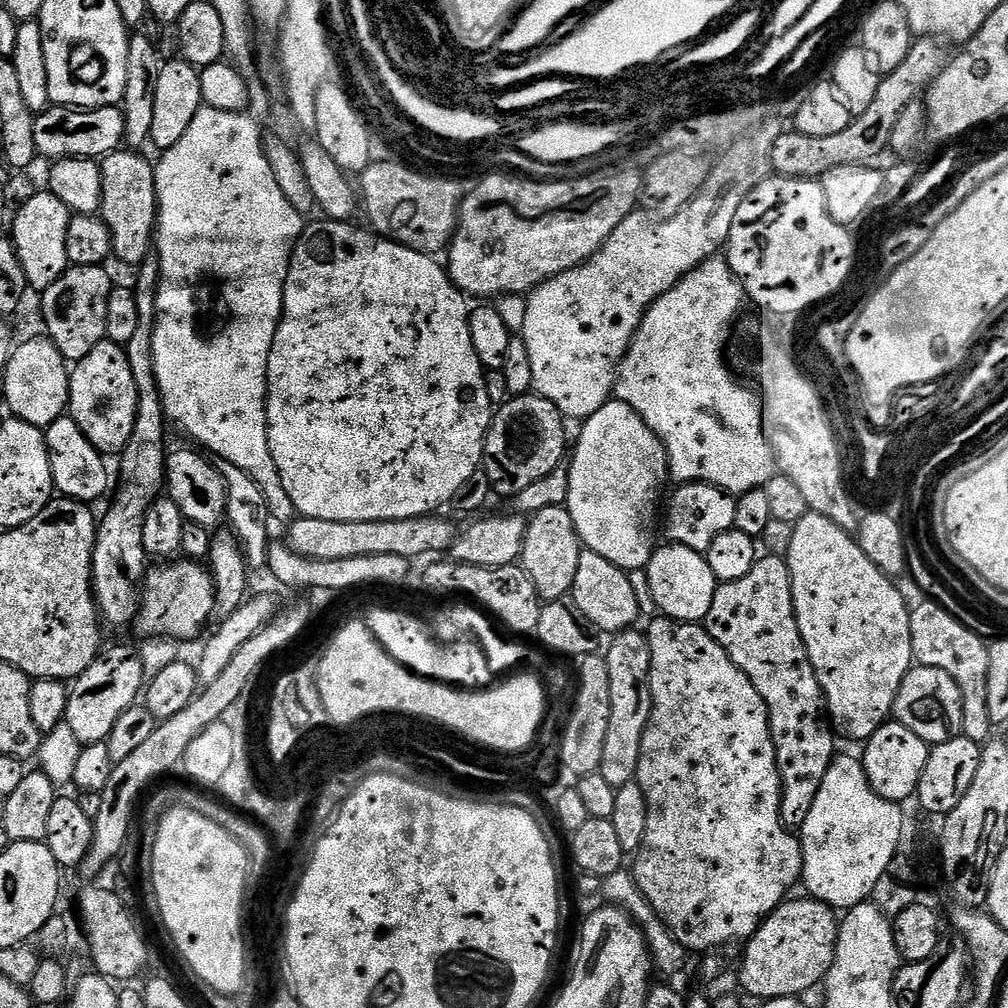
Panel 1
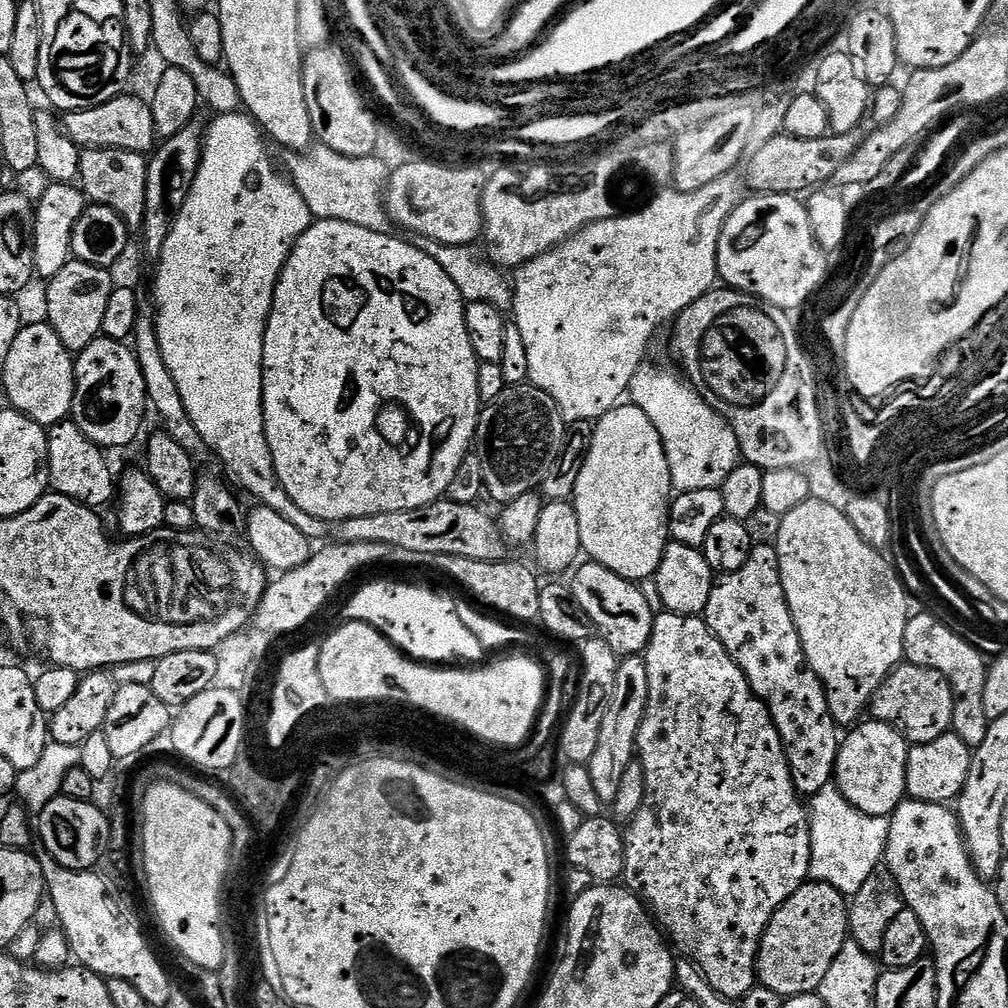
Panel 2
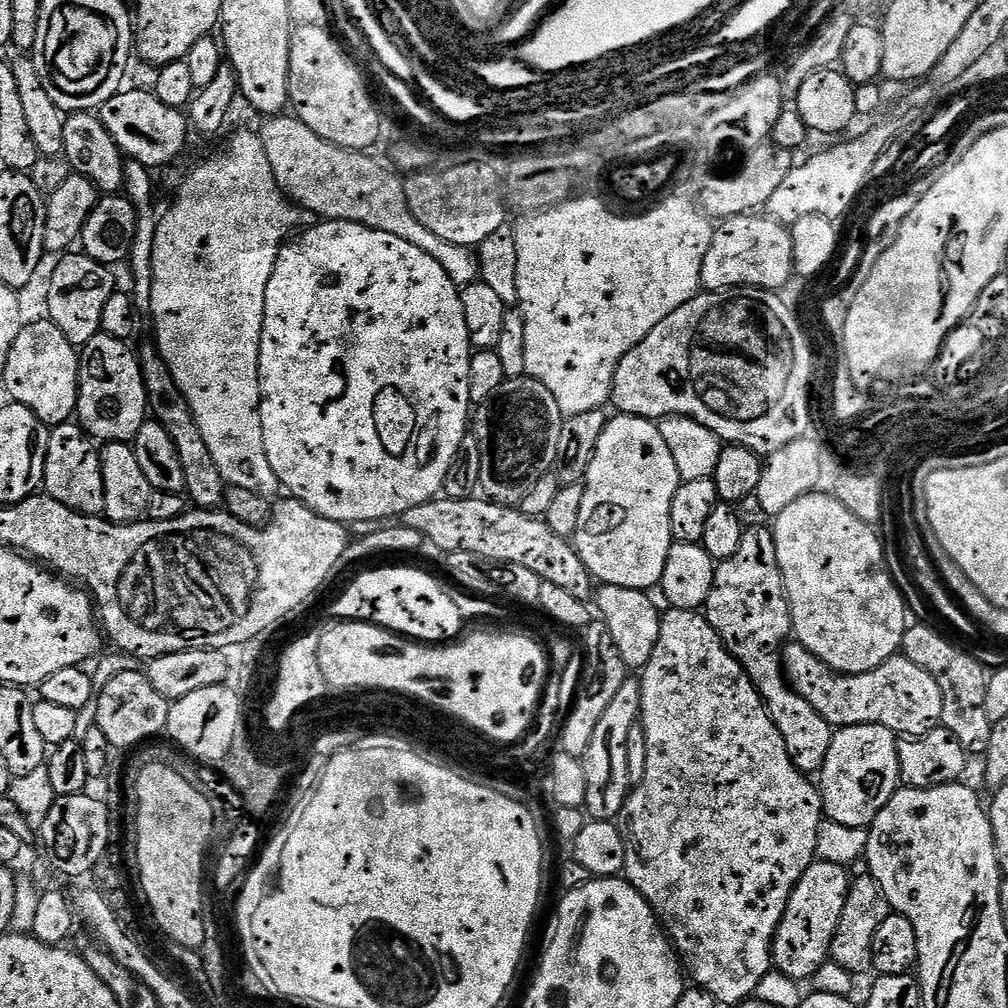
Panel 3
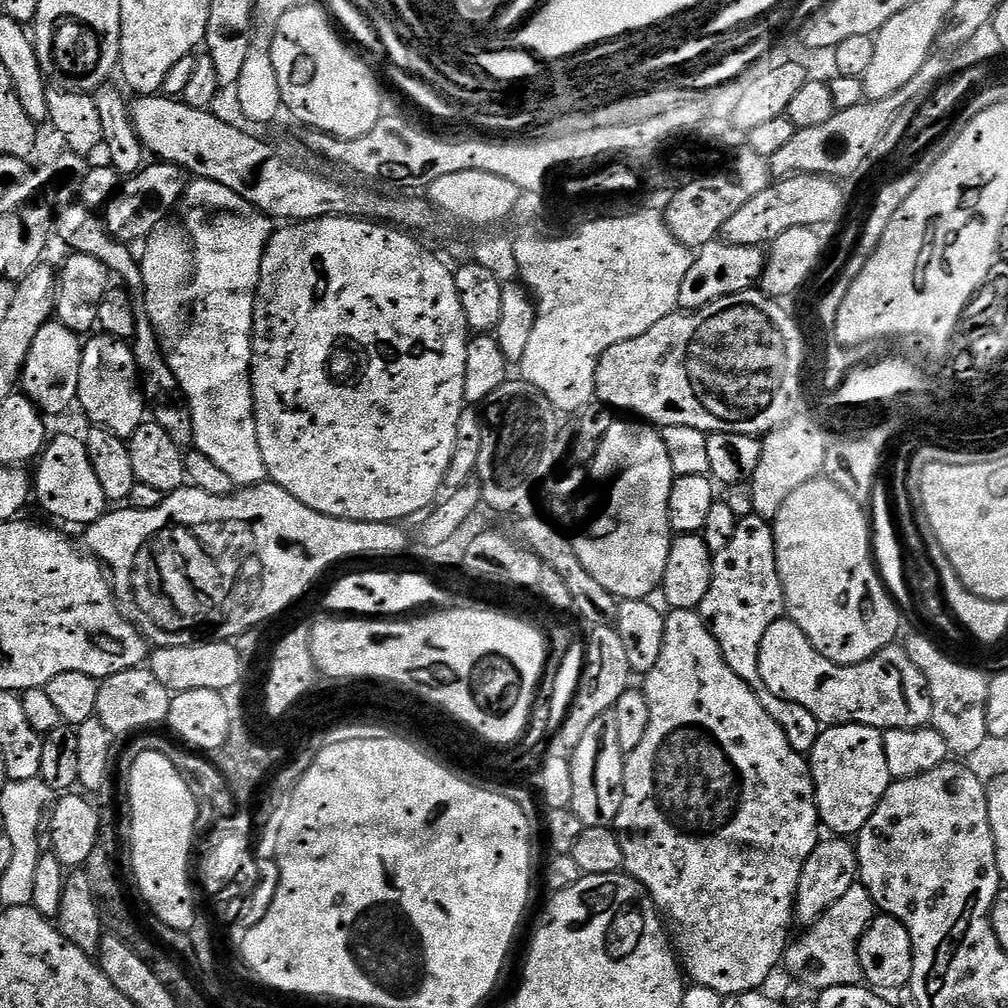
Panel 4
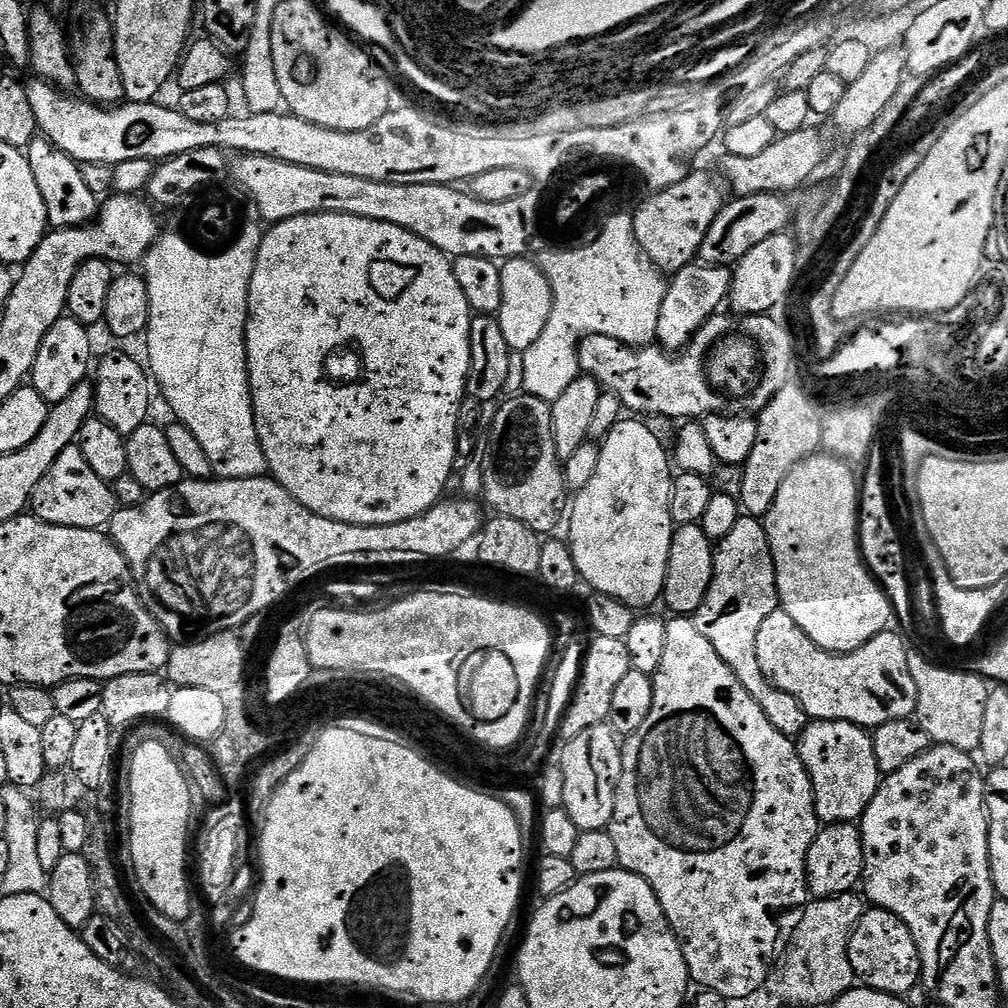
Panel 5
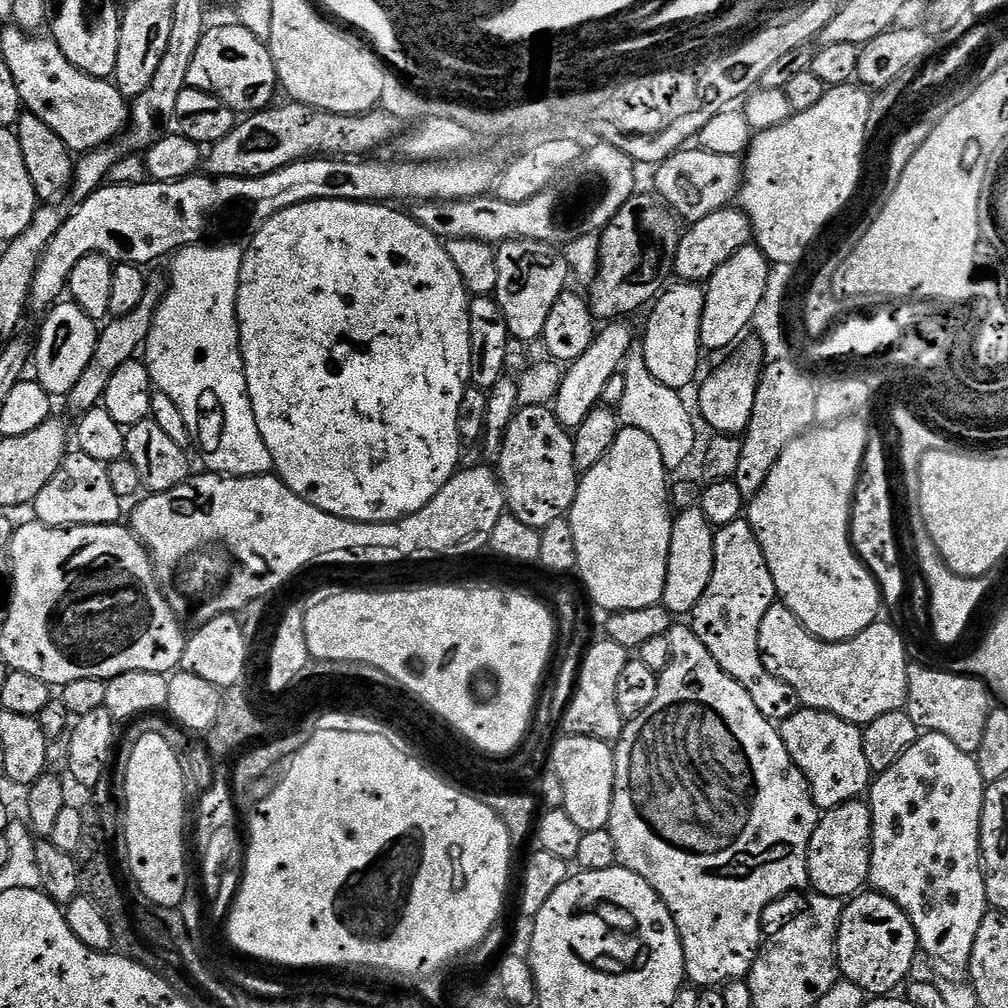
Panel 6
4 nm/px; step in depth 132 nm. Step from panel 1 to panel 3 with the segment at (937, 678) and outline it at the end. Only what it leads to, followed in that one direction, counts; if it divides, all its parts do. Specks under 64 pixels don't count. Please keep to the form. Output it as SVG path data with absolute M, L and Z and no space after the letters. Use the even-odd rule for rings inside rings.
M789 642L782 649L782 665L789 688L806 698L833 729L877 724L897 734L921 736L941 727L942 690L938 690L938 682L903 654L891 656L869 672L848 674L826 666L804 644Z

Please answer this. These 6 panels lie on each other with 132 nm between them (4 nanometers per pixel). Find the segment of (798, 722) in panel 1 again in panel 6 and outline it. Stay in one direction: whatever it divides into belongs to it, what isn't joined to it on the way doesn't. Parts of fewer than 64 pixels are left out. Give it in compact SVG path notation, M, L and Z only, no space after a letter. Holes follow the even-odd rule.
M741 518L730 522L730 526L715 529L714 570L710 574L710 586L706 586L706 594L702 594L698 606L690 614L690 627L694 634L698 634L698 638L702 638L702 646L710 650L720 669L734 678L734 682L738 682L746 694L750 694L750 699L754 701L754 706L758 706L762 718L773 722L790 718L790 714L799 712L802 707L798 694L794 694L786 682L774 678L774 674L766 670L758 646L758 630L762 626L762 618L766 618L766 610L770 610L777 600L774 578L770 574L770 566L766 566L766 554L762 554L762 546L758 546L758 538L747 519Z

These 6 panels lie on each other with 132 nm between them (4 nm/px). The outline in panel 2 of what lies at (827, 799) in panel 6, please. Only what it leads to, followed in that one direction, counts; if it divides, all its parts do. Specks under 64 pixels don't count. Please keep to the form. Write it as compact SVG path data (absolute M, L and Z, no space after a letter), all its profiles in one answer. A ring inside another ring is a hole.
M871 718L857 723L849 732L852 733L841 739L836 755L836 788L862 814L891 817L906 796L906 758L910 745L898 729Z

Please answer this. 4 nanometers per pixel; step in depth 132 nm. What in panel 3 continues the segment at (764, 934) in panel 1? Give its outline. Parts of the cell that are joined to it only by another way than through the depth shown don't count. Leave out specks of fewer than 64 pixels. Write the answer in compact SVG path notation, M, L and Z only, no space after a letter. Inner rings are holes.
M817 859L808 867L806 874L802 874L772 939L775 971L786 974L791 980L808 982L822 965L829 963L834 934L838 930L838 922L842 922L842 906L846 906L848 897L848 871L845 865Z

